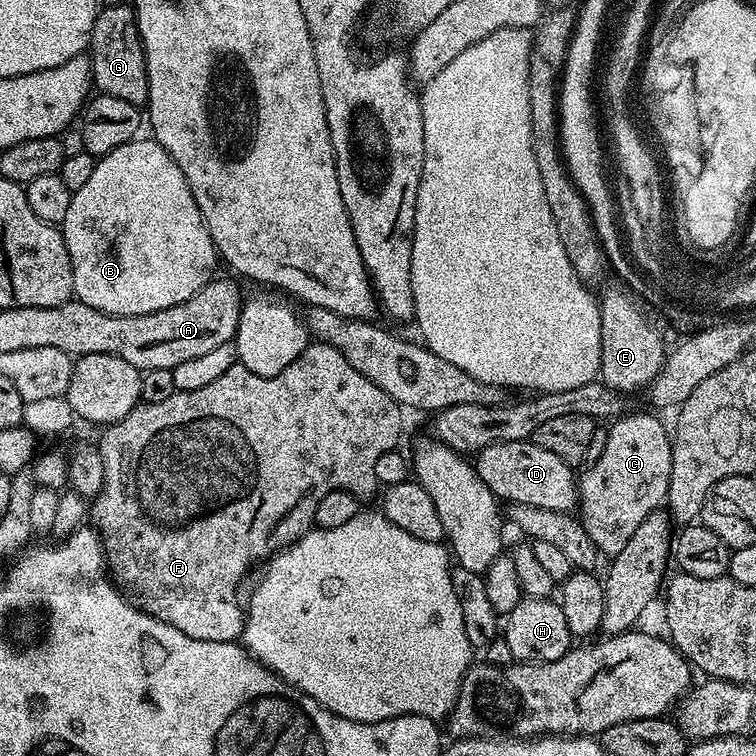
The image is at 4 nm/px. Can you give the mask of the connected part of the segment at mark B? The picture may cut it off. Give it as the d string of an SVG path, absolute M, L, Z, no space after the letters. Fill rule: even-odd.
M137 138L118 146L118 150L110 150L110 154L99 157L94 166L94 174L83 184L82 190L73 192L70 198L70 210L66 210L66 218L62 225L66 250L72 259L72 273L74 274L74 286L72 287L75 299L80 300L86 306L94 306L94 310L102 310L106 314L118 314L119 316L133 316L134 314L150 314L158 310L166 310L170 306L178 306L186 302L202 286L213 279L212 272L218 265L218 253L214 242L210 238L210 230L206 230L206 222L198 210L198 202L194 202L194 194L190 194L190 186L178 170L174 158L162 150L162 146L155 138Z

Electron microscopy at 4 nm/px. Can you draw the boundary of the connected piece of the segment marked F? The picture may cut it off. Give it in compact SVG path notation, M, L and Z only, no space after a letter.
M319 342L309 343L308 348L302 350L302 354L298 354L298 358L286 366L286 370L282 370L282 374L259 376L238 362L230 366L226 374L221 374L216 381L198 390L175 391L162 402L137 404L134 410L130 410L130 414L126 414L126 418L107 425L103 429L104 437L98 443L104 471L104 485L98 497L98 531L100 541L104 544L106 571L112 583L138 610L174 626L174 630L182 630L182 634L190 638L198 638L202 642L239 641L244 634L246 615L239 588L248 567L255 560L263 561L277 552L283 552L308 533L314 524L314 510L318 510L318 502L322 502L326 494L342 490L357 498L377 495L374 464L382 454L399 445L400 412L401 405L392 400L386 390L374 386L370 378L358 374L358 370L354 370L354 366L350 366L350 362L346 362L346 358L342 358L334 346Z

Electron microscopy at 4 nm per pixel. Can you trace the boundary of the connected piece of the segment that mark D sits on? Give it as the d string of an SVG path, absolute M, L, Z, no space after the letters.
M534 440L492 443L475 455L474 463L476 473L499 501L508 500L507 503L510 504L538 506L539 509L550 509L555 512L570 512L577 507L578 482L573 467L550 450L538 446Z

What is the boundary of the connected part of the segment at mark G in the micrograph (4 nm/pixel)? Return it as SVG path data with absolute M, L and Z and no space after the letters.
M131 3L112 4L109 8L101 7L97 11L86 55L92 63L92 83L99 95L122 98L122 102L130 102L130 106L139 109L147 105L148 75L144 44L138 34L136 10Z

